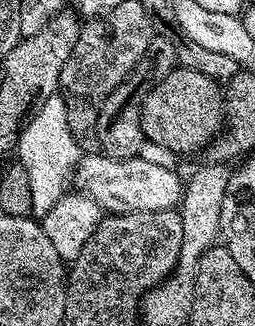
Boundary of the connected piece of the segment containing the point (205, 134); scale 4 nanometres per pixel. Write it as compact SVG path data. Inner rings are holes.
M175 66L164 80L157 81L148 90L147 97L142 97L139 117L146 139L176 154L199 152L212 143L211 135L224 127L225 92L220 81L192 68Z

